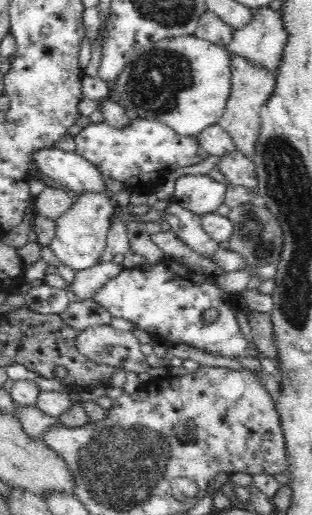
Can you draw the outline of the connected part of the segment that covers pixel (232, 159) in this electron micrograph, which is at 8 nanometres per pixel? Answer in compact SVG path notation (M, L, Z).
M241 152L225 154L221 156L221 164L217 166L229 184L243 186L247 190L259 190L259 178L257 178L257 166L249 158L245 158Z

